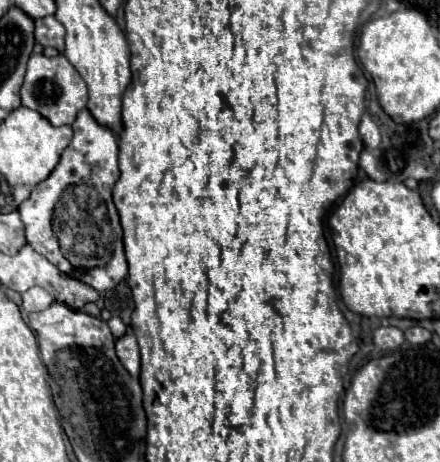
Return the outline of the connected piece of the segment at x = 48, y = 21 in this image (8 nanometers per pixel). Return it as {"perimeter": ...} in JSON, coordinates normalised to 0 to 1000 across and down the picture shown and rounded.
{"perimeter":[[[102,35],[102,39],[84,39],[80,43],[80,87],[98,100],[120,100],[130,104],[134,117],[148,113],[148,61],[139,48],[130,48],[120,35]]]}

